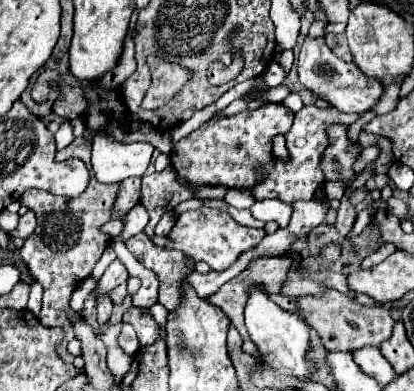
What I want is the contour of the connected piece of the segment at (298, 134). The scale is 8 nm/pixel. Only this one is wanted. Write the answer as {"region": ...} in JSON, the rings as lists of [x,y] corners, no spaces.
{"region":[[[314,105],[302,107],[294,117],[292,129],[286,133],[286,147],[290,151],[290,161],[284,163],[280,159],[274,159],[274,163],[264,169],[264,179],[256,187],[252,187],[254,197],[256,199],[278,199],[284,203],[292,203],[298,199],[312,199],[324,181],[324,175],[318,169],[320,157],[328,145],[328,137],[324,133],[324,127],[328,123],[352,125],[358,117],[360,115],[346,115],[334,107],[326,107],[326,109],[314,107]]]}

